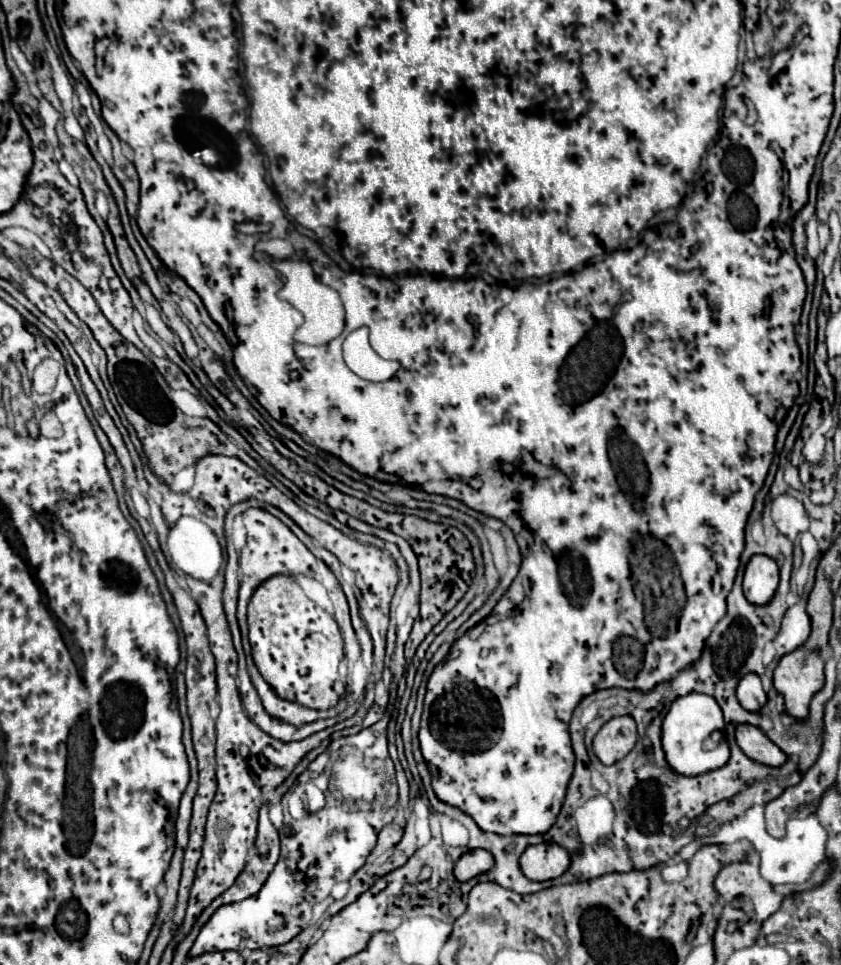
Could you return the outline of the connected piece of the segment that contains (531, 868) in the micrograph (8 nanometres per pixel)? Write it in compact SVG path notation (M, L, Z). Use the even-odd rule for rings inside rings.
M543 842L537 846L529 846L521 860L521 870L529 880L553 880L557 876L561 876L569 864L569 852L565 848L561 848L555 842Z

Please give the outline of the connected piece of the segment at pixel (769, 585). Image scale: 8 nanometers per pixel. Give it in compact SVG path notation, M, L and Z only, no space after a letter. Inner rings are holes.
M763 554L751 556L749 564L745 566L743 576L743 592L751 604L767 604L779 584L779 568L777 564Z

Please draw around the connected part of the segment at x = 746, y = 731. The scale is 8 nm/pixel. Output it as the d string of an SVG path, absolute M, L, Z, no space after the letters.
M739 724L739 728L735 728L735 738L739 748L755 762L767 766L781 766L787 760L781 748L775 746L759 728L751 724Z

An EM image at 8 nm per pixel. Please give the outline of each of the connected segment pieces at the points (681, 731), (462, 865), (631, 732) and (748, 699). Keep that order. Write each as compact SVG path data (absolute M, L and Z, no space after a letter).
M687 694L677 700L673 700L665 720L663 720L663 732L661 732L661 742L665 750L665 758L671 764L671 768L683 776L699 776L709 770L717 770L727 764L729 760L729 746L717 746L715 750L705 750L703 742L709 734L715 730L723 730L723 714L715 698L707 694Z
M469 850L457 860L455 878L459 882L467 882L473 876L479 876L491 870L491 864L493 864L493 856L487 850Z
M631 716L611 718L601 726L593 740L593 750L603 764L615 764L631 752L637 742L637 726Z
M753 672L743 676L743 680L739 680L739 684L737 684L737 698L745 710L759 712L761 706L767 702L767 696L761 686L761 678Z

